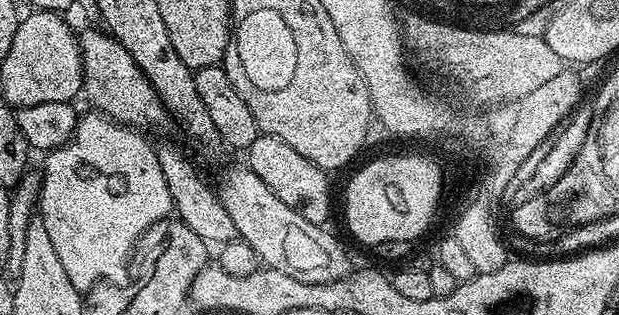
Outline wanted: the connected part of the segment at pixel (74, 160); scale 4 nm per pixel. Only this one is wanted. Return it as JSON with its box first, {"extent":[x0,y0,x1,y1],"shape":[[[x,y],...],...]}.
{"extent":[39,111,174,291],"shape":[[[89,111],[78,120],[77,130],[69,142],[46,156],[49,158],[43,164],[39,216],[47,223],[51,244],[77,289],[88,291],[102,283],[124,282],[129,273],[129,256],[137,240],[174,212],[171,191],[167,191],[167,179],[163,179],[154,142],[145,137],[148,136],[144,132],[112,121],[104,113]]]}

